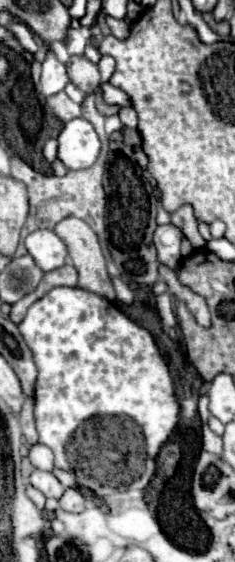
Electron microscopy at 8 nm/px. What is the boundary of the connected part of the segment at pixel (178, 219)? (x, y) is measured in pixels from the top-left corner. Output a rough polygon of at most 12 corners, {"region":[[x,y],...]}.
{"region":[[180,207],[170,221],[182,229],[194,249],[206,241],[198,231],[192,207]]}

